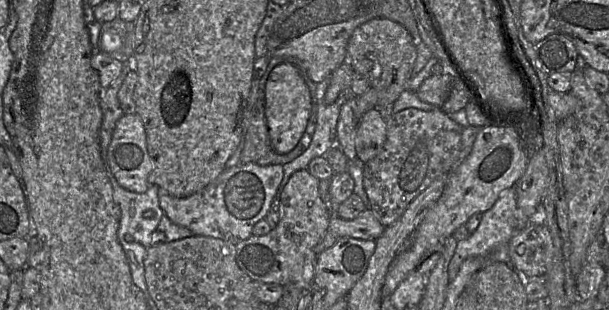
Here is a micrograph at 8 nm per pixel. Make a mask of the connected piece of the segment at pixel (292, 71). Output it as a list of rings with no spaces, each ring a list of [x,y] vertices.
[[[286,60],[276,65],[265,87],[265,116],[273,149],[279,154],[292,151],[301,139],[311,114],[311,96],[303,76]]]

